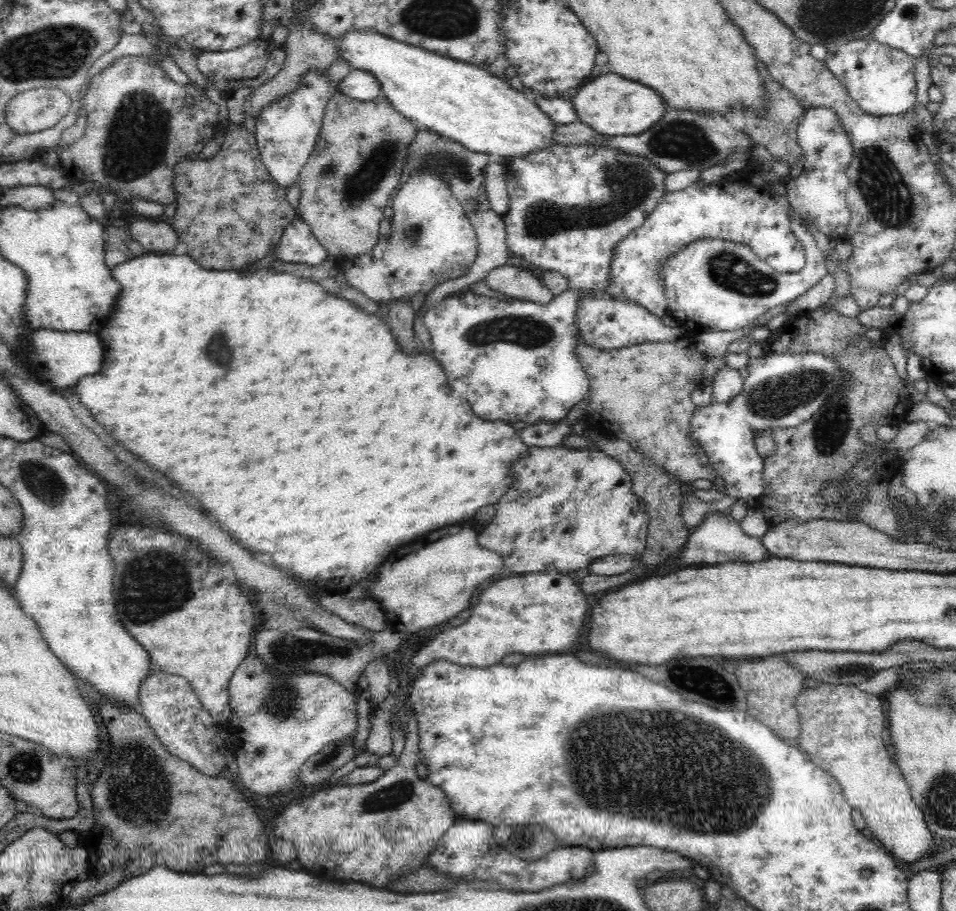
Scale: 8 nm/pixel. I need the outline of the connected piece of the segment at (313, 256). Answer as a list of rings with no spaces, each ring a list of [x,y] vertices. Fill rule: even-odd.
[[[297,216],[286,227],[280,242],[275,247],[276,256],[284,262],[304,262],[316,266],[328,256],[311,228],[307,226],[306,220]]]

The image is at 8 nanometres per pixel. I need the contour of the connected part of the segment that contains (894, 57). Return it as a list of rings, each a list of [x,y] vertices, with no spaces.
[[[870,36],[839,45],[840,52],[827,54],[825,65],[842,81],[850,98],[866,114],[894,116],[913,110],[916,102],[914,59],[902,49],[876,43]]]

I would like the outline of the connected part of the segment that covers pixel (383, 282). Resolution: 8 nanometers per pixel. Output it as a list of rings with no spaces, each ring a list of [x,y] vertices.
[[[427,167],[416,168],[410,172],[408,182],[395,192],[391,205],[394,210],[394,220],[392,220],[390,240],[386,242],[384,238],[379,238],[371,253],[350,257],[352,266],[358,266],[362,270],[340,268],[339,270],[344,272],[346,283],[363,292],[370,300],[390,302],[400,296],[412,297],[416,292],[424,292],[426,295],[437,284],[461,278],[468,272],[479,254],[476,233],[464,209],[456,201],[450,187],[443,182],[437,170]]]

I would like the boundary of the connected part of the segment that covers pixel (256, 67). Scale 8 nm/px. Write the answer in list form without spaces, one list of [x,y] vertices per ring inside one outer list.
[[[258,38],[248,44],[226,52],[205,52],[197,56],[197,67],[204,76],[213,76],[217,87],[227,94],[242,86],[260,87],[276,75],[284,65],[286,50],[284,44],[274,43],[271,39],[258,43]]]

